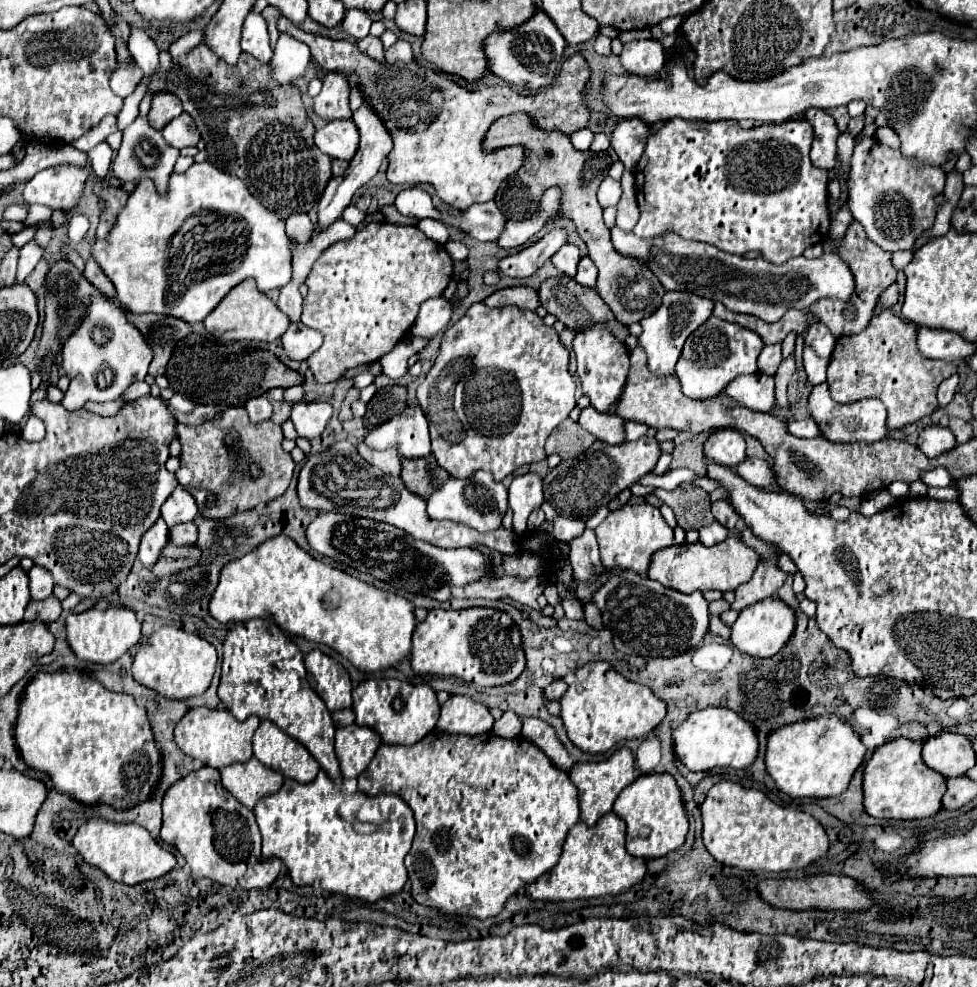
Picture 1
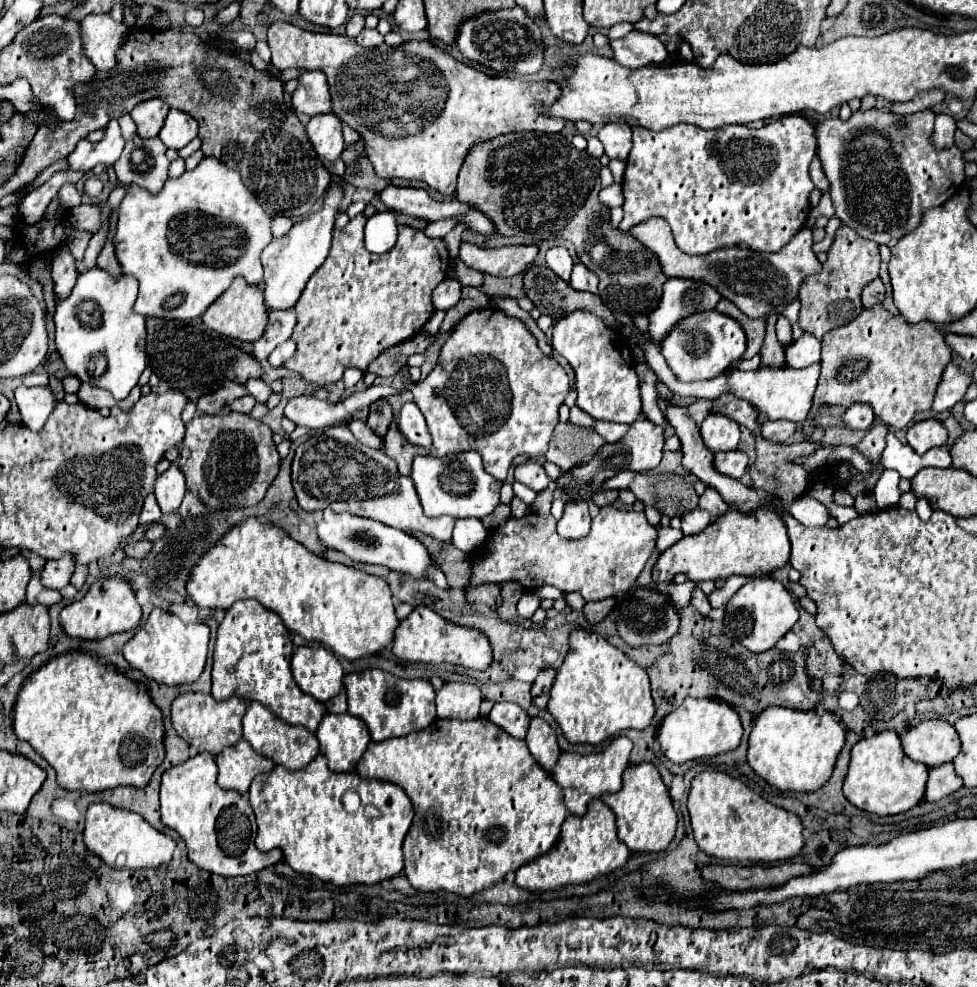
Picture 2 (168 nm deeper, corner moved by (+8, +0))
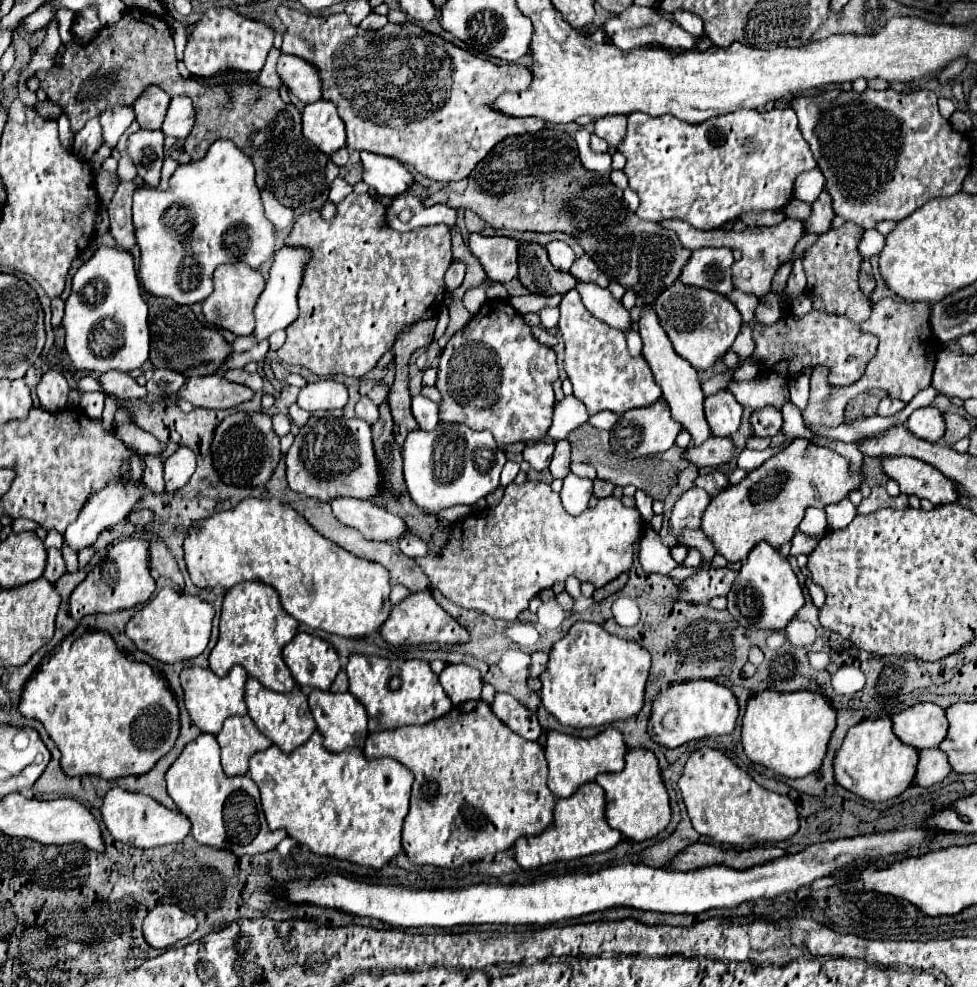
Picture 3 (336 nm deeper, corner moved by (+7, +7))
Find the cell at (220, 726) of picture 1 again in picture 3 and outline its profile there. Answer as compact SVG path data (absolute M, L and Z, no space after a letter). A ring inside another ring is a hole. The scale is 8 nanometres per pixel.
M235 666L225 678L215 676L207 668L185 668L181 672L181 686L183 686L183 692L185 692L183 702L185 702L185 708L187 708L193 724L201 732L217 736L219 734L219 728L223 726L223 722L227 718L247 714L245 700L243 700L245 682L247 682L247 672L241 666Z

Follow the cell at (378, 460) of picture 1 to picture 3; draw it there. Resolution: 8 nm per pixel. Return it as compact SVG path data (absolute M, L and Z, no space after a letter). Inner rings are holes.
M361 398L357 402L357 406L355 406L355 416L361 418L361 420L365 420L369 426L373 426L377 422L379 412L377 412L377 406L369 398Z

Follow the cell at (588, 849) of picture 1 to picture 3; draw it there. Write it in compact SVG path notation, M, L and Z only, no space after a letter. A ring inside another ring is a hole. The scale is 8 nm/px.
M587 782L571 798L557 800L553 824L545 832L537 836L525 836L515 842L515 860L523 870L535 870L553 862L569 862L575 858L609 852L621 840L623 836L607 824L603 788L597 782Z

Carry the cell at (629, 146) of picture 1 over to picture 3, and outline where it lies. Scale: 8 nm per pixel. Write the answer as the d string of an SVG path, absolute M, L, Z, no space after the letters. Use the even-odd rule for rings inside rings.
M603 116L595 122L595 134L617 148L627 132L627 116Z

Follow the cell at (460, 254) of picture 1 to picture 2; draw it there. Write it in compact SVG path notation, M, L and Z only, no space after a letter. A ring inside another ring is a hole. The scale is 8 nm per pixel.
M474 243L460 245L460 259L482 273L494 277L514 277L522 273L538 255L536 245L510 245L510 247L494 247L482 249Z

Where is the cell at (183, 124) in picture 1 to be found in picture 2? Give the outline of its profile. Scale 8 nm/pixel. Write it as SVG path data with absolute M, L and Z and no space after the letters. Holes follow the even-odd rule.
M170 109L160 131L160 139L170 149L182 149L198 133L198 121L180 109Z

